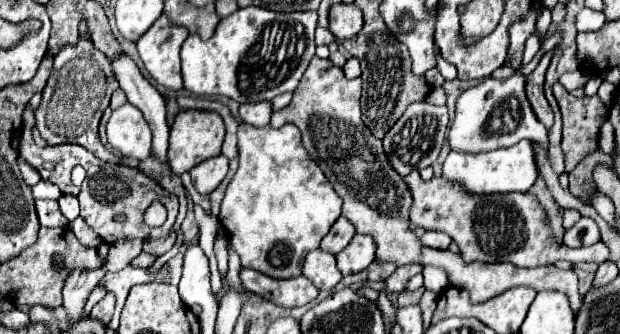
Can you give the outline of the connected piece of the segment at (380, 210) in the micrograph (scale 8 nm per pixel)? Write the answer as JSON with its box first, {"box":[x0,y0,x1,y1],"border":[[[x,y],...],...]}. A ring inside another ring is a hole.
{"box":[271,59,581,311],"border":[[[311,59],[301,83],[293,93],[293,101],[281,111],[273,111],[271,125],[281,127],[293,123],[303,135],[303,147],[323,169],[339,197],[343,199],[343,215],[357,227],[357,233],[371,235],[377,243],[377,259],[395,265],[419,263],[443,267],[451,277],[451,283],[471,293],[471,301],[479,303],[491,299],[509,287],[527,285],[535,291],[561,291],[569,297],[573,311],[581,307],[581,295],[577,287],[577,275],[573,269],[557,269],[555,265],[541,265],[533,269],[519,269],[509,263],[463,263],[461,255],[451,251],[439,251],[425,247],[409,227],[409,209],[413,197],[403,177],[391,167],[383,143],[371,135],[361,121],[361,79],[347,79],[343,69],[335,67],[329,59]],[[357,185],[357,187],[339,187]]]}

